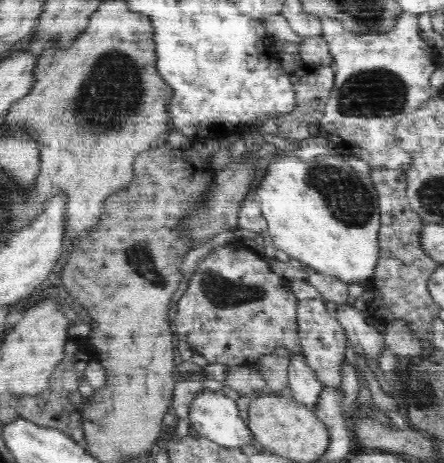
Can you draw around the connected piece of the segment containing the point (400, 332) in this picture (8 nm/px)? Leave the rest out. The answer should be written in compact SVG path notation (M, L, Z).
M396 320L385 324L385 344L393 352L396 358L411 358L413 356L422 356L427 351L427 347L420 342L412 329L404 321Z

